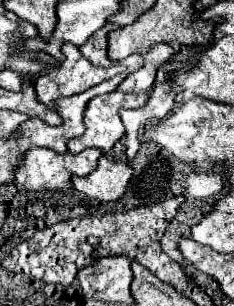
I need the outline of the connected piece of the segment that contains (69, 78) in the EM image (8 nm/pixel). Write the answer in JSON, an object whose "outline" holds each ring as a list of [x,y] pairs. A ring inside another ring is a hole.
{"outline":[[[63,45],[63,55],[65,61],[53,73],[47,73],[35,81],[37,99],[49,109],[55,109],[55,103],[63,97],[83,93],[89,87],[95,87],[105,79],[127,71],[127,67],[121,63],[97,67],[89,63],[75,45]]]}

